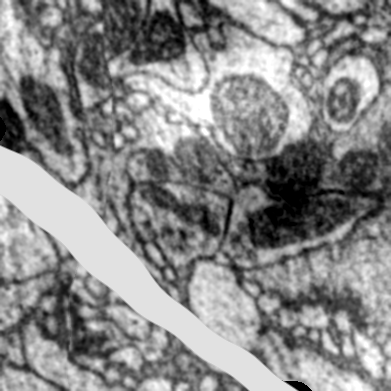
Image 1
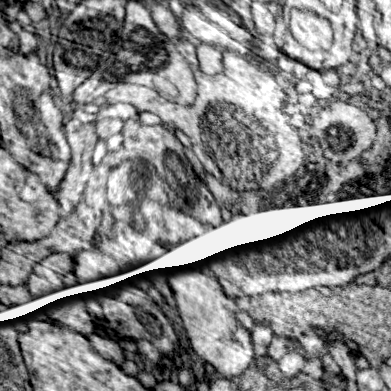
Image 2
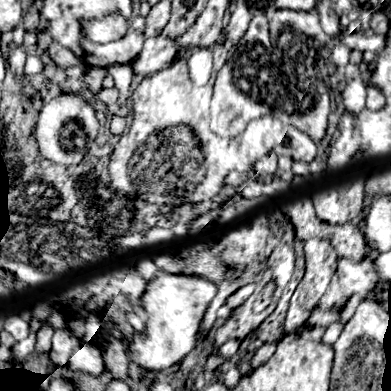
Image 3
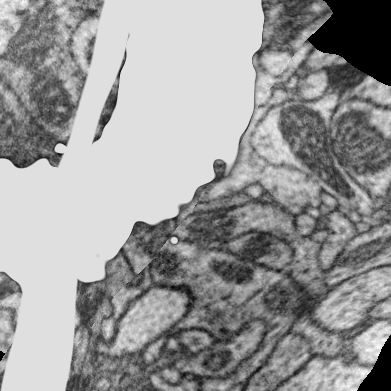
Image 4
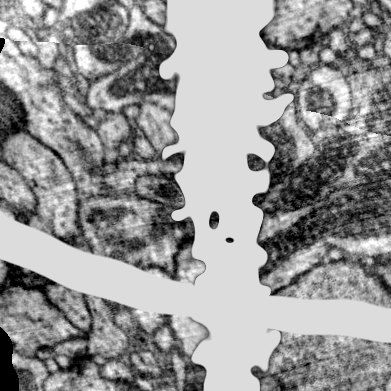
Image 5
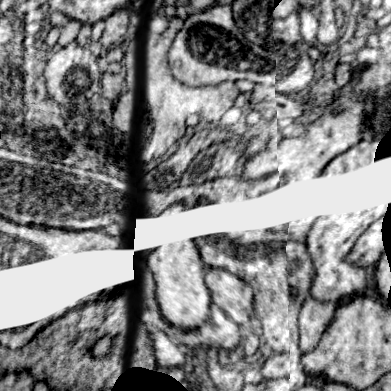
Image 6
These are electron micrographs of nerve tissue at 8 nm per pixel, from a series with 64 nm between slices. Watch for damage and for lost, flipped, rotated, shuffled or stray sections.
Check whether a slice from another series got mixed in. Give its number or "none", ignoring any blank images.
none

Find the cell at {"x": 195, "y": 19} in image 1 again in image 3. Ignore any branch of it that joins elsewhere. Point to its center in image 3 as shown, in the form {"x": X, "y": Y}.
{"x": 238, "y": 21}

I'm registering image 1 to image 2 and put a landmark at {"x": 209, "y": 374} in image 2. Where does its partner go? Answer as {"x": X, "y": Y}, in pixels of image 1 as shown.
{"x": 196, "y": 366}

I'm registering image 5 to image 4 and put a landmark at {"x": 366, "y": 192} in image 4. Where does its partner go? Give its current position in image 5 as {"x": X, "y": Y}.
{"x": 99, "y": 80}

